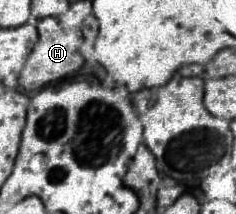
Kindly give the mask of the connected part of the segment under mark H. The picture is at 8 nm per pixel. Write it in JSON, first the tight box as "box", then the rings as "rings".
{"box":[20,17,84,93],"rings":[[[44,17],[36,23],[36,29],[38,29],[38,43],[34,45],[34,49],[30,51],[28,59],[26,59],[26,65],[20,73],[20,87],[26,89],[28,93],[34,93],[34,91],[40,91],[44,85],[52,83],[52,81],[58,81],[74,71],[78,71],[82,65],[84,65],[84,59],[82,55],[78,53],[78,43],[80,43],[80,37],[74,33],[74,31],[66,31],[60,27],[60,23],[54,19],[54,17]]]}

